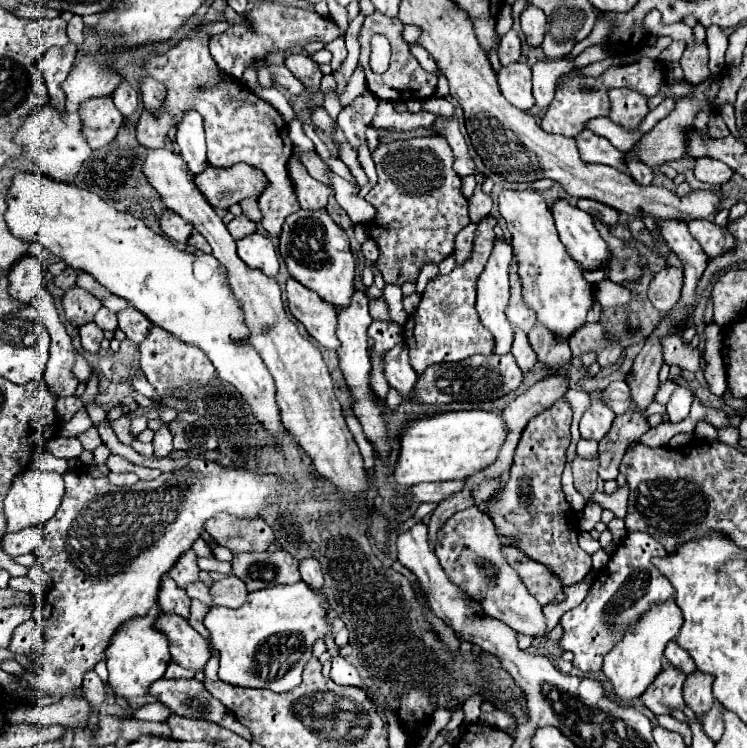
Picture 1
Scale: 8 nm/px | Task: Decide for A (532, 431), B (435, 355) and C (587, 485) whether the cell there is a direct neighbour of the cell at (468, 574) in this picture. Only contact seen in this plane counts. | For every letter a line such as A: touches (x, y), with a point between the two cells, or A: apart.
A: touches (492, 521)
B: apart
C: apart

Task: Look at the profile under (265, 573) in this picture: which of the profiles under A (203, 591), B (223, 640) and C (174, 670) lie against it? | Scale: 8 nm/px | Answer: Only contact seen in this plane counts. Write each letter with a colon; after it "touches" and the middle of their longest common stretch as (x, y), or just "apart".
A: apart
B: touches (274, 584)
C: apart

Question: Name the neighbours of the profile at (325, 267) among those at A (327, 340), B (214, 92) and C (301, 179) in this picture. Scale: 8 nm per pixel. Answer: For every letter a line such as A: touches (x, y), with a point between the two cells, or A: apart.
A: touches (315, 292)
B: touches (285, 220)
C: touches (312, 208)

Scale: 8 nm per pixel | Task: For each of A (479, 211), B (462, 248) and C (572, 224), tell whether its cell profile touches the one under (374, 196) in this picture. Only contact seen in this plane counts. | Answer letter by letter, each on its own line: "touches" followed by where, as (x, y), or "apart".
A: touches (468, 210)
B: touches (457, 234)
C: apart

